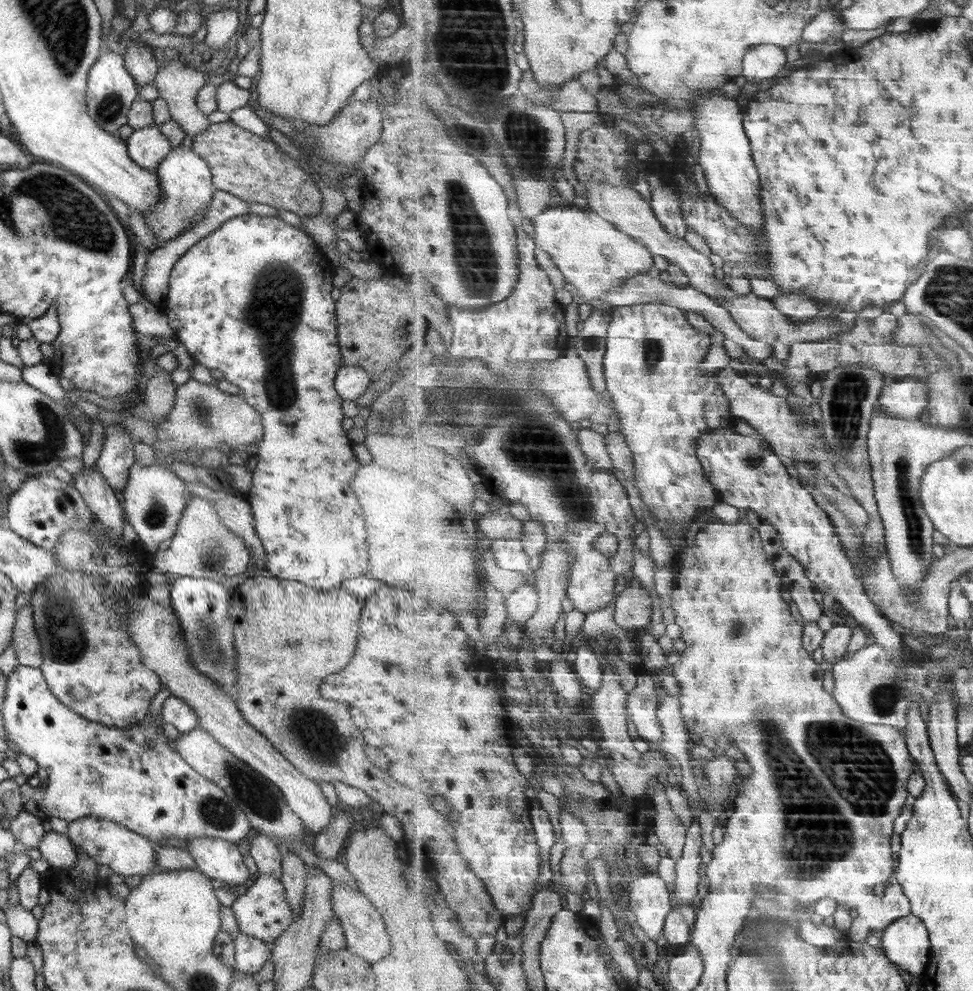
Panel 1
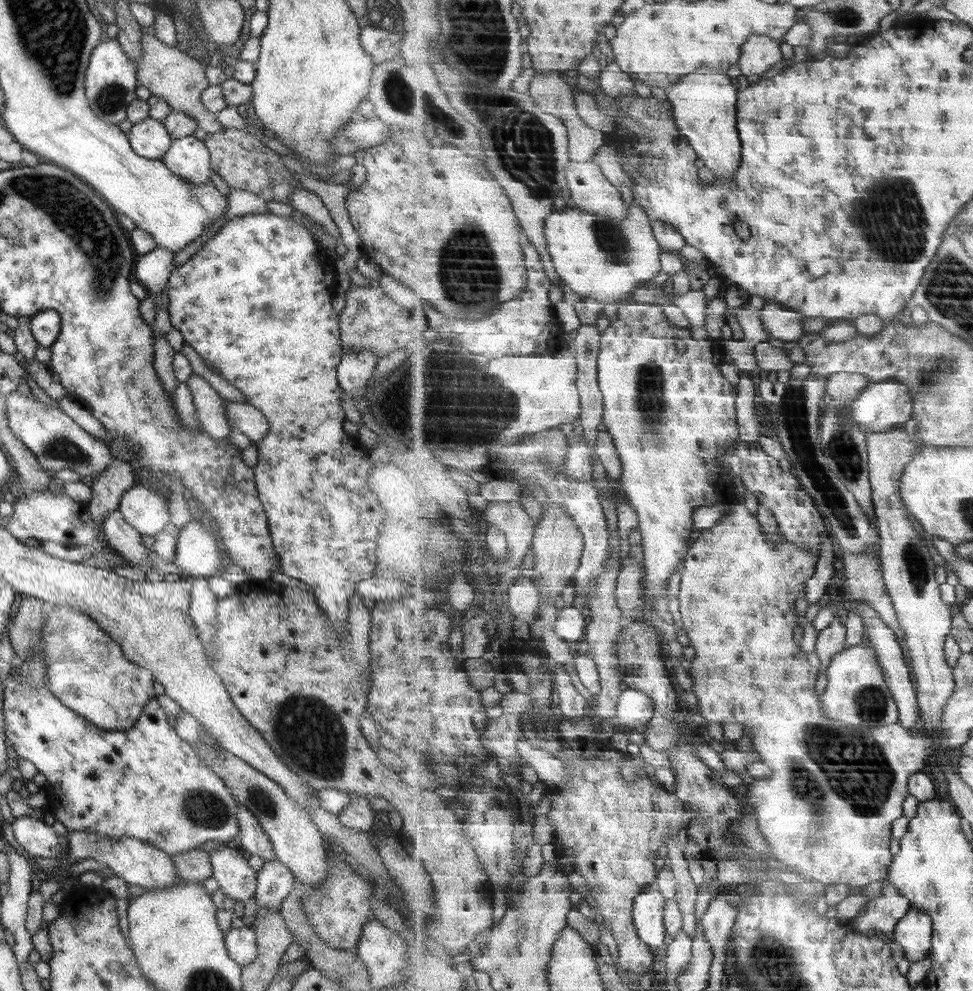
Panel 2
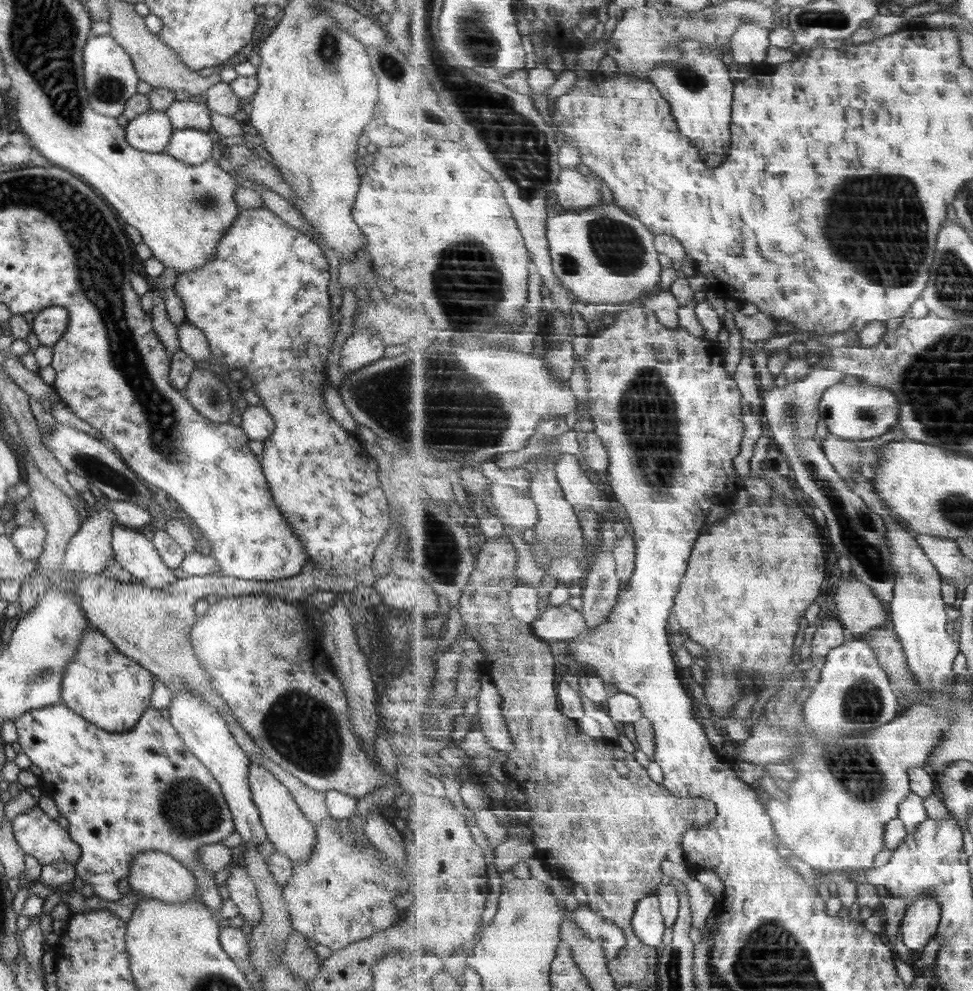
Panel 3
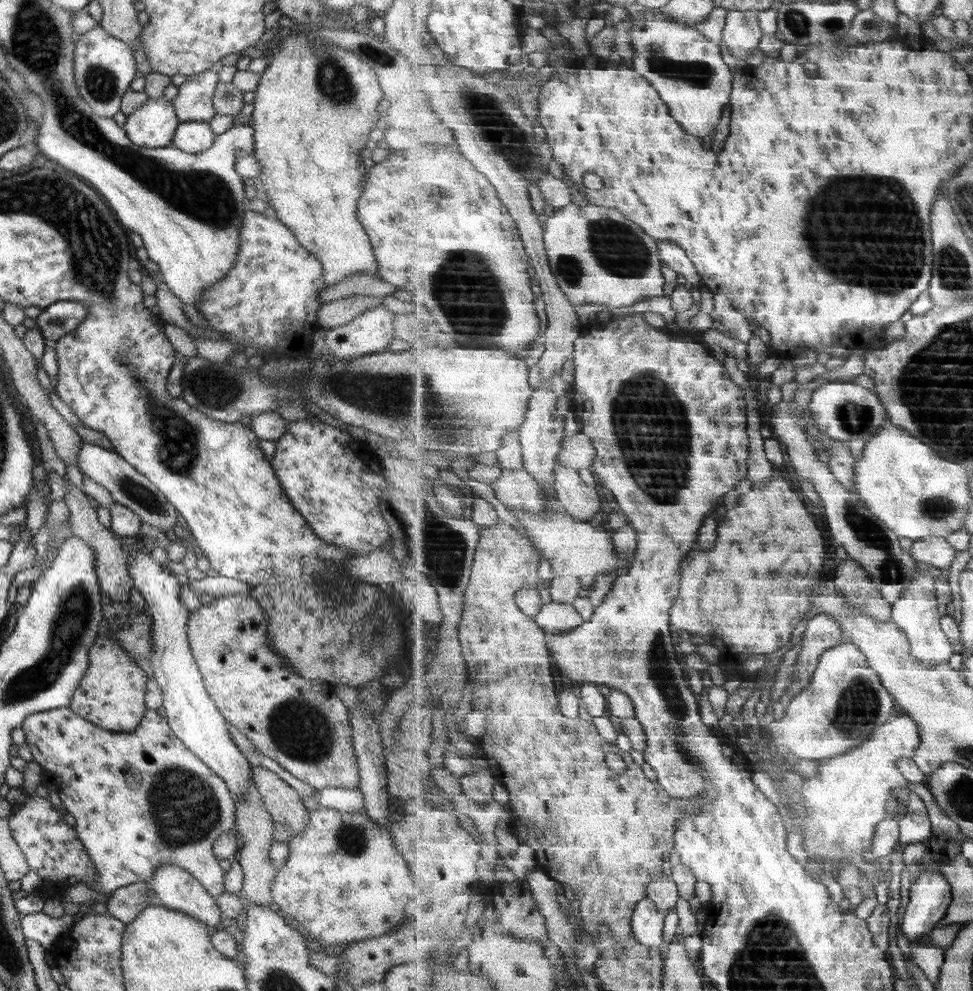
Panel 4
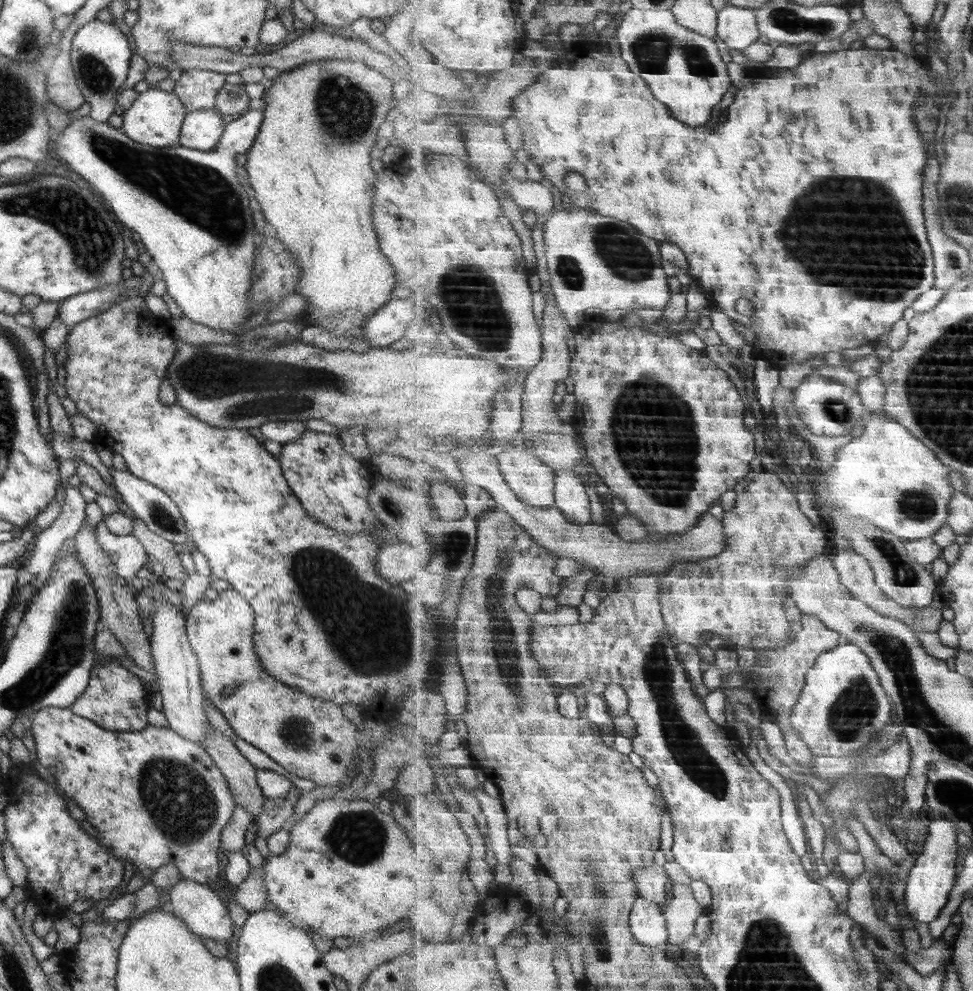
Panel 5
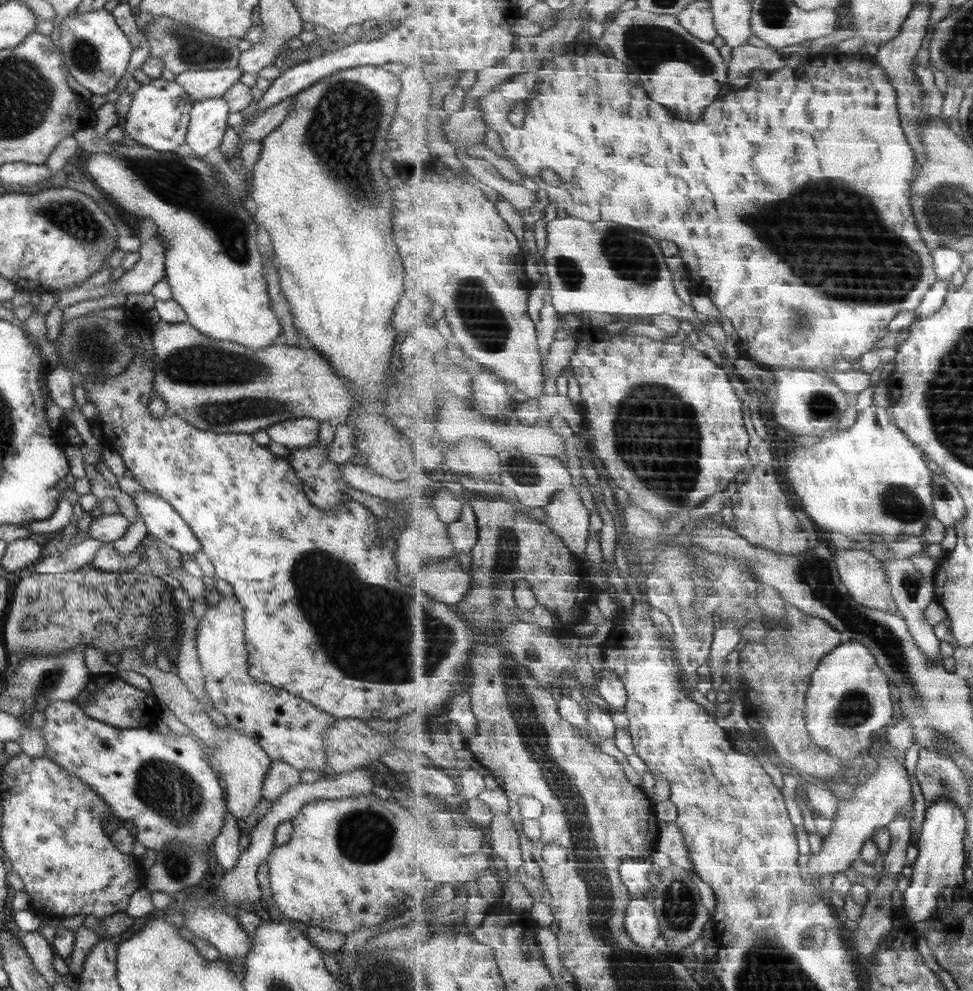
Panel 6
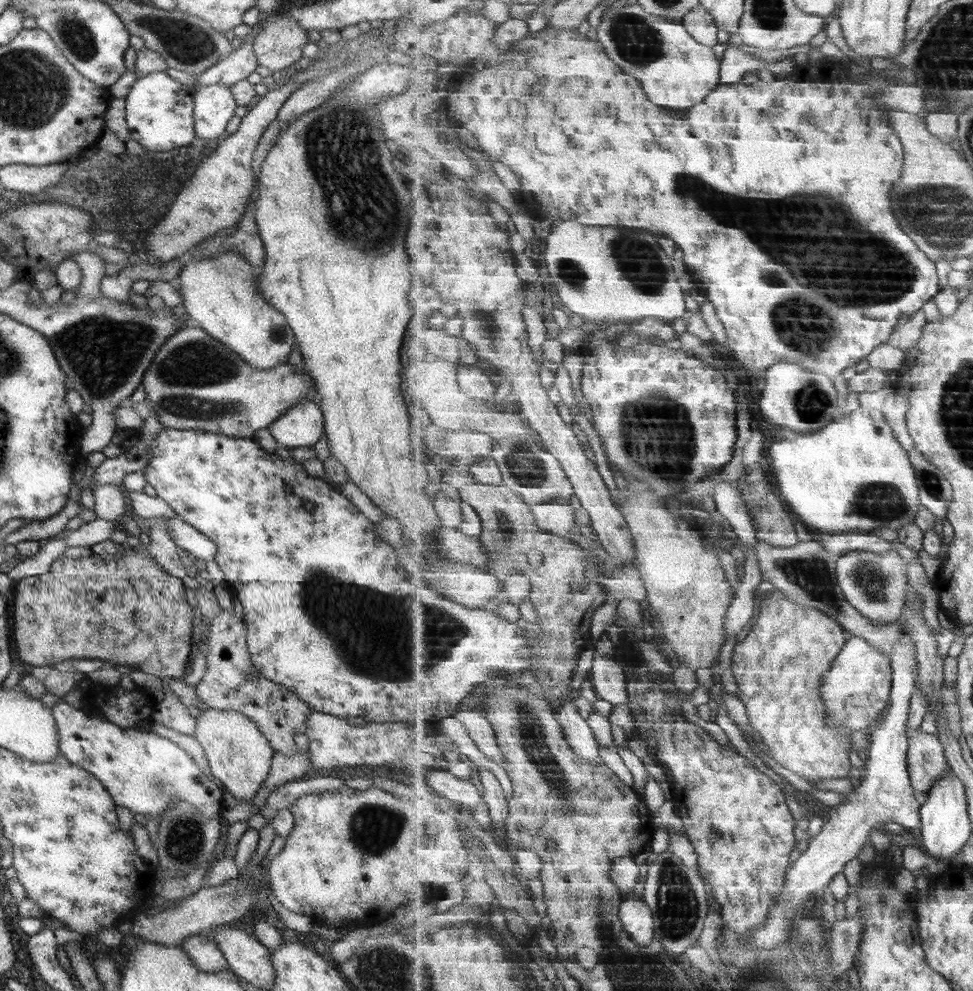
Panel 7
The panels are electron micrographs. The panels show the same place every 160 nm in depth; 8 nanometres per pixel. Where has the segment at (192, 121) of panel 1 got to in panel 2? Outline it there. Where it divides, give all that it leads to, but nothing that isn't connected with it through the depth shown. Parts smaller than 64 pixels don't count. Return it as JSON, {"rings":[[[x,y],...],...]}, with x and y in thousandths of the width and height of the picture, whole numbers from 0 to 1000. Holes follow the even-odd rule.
{"rings":[[[146,34],[146,53],[140,67],[140,81],[142,87],[150,89],[155,96],[166,99],[176,111],[187,113],[200,122],[200,137],[205,141],[214,135],[221,135],[226,132],[227,127],[221,116],[215,113],[206,102],[206,96],[211,89],[215,88],[211,75],[209,74],[211,63],[203,59],[196,58],[195,54],[184,51],[181,47],[169,45],[158,37],[157,34]]]}

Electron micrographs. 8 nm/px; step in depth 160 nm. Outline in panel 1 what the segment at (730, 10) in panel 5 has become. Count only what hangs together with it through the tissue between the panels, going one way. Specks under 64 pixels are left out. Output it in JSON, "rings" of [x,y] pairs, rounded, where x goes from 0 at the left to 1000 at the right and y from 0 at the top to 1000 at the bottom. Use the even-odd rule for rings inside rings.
{"rings":[[[778,44],[773,46],[766,55],[763,77],[770,84],[780,86],[784,81],[805,76],[809,65],[807,47]]]}

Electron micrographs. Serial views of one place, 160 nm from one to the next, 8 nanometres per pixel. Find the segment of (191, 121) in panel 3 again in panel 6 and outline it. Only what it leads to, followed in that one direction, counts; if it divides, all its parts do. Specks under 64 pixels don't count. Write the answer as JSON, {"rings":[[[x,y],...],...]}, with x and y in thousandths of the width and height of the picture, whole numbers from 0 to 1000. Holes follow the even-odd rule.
{"rings":[[[243,69],[221,71],[193,71],[180,76],[179,83],[197,103],[225,99],[246,82],[249,71]]]}

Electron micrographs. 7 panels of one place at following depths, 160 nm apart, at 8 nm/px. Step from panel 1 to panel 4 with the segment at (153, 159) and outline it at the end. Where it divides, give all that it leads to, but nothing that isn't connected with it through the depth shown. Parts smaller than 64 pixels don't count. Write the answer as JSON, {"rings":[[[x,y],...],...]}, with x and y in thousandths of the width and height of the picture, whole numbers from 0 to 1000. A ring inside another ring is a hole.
{"rings":[[[166,98],[152,99],[149,105],[129,117],[125,128],[137,145],[168,149],[177,145],[177,135],[184,124],[178,106]]]}

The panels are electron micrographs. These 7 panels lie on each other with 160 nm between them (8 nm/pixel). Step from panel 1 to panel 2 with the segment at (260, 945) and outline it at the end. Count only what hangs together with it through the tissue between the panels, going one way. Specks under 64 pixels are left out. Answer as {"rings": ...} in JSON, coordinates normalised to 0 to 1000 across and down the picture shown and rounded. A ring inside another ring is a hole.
{"rings":[[[255,934],[235,936],[229,951],[235,967],[247,977],[256,974],[264,965],[262,945]]]}

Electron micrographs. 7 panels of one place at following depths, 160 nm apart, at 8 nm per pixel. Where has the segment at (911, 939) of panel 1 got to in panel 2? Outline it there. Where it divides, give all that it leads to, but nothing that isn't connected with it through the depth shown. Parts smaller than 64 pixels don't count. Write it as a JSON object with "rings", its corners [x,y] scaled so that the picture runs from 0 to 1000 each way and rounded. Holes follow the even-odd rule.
{"rings":[[[942,916],[936,919],[922,932],[920,952],[928,957],[934,971],[945,971],[958,960],[960,928],[956,923]]]}

